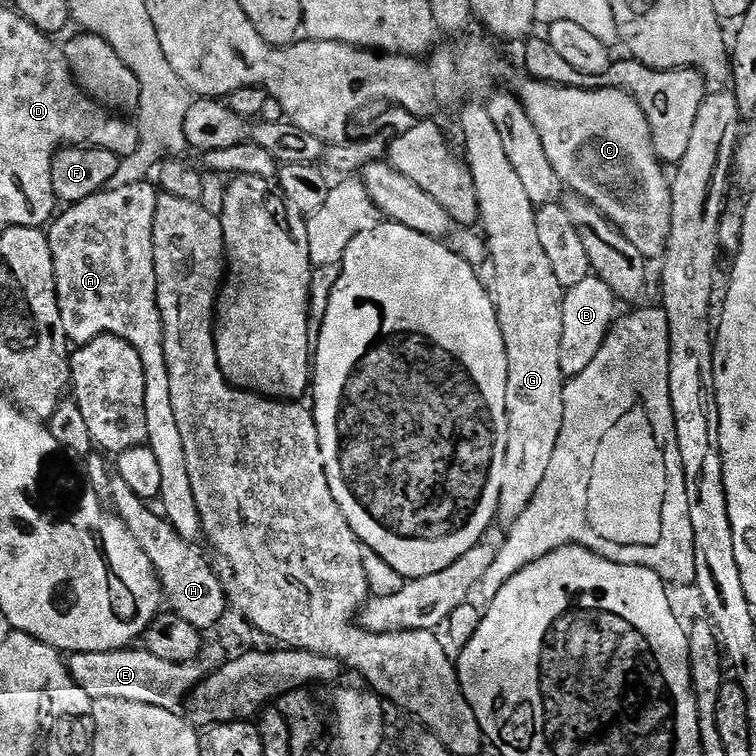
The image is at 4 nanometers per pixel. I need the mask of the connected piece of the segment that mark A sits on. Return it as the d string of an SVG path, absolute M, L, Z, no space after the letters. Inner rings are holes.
M145 182L135 184L134 186L122 186L121 188L107 187L102 192L95 192L90 198L86 198L82 202L65 207L51 221L50 227L47 229L48 246L47 255L52 255L52 276L56 279L54 290L58 294L58 306L62 314L62 326L66 330L69 341L73 345L86 345L99 336L119 336L126 343L136 340L136 336L140 336L140 348L137 350L141 356L142 366L145 368L145 408L146 408L146 426L148 427L147 447L154 450L154 458L158 458L158 467L162 473L162 490L158 497L159 503L164 503L162 507L163 515L168 523L174 526L174 530L189 542L196 542L201 539L202 529L200 527L200 515L198 514L198 506L194 502L194 490L190 486L190 474L186 470L186 454L182 446L182 434L178 434L178 426L174 422L174 406L170 406L170 374L166 366L166 358L160 360L160 351L164 349L164 328L152 328L152 324L156 324L156 319L160 316L148 316L148 312L140 312L140 316L132 316L132 312L128 312L128 308L148 308L148 304L152 304L152 279L156 277L158 270L154 266L154 250L152 249L152 227L154 226L154 214L156 213L156 201L158 199L158 188L155 183ZM132 324L140 324L140 332L132 332Z

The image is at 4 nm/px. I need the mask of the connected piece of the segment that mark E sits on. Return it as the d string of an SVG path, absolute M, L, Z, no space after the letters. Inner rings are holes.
M133 646L109 652L73 652L67 661L74 682L90 694L92 701L102 698L123 698L126 702L146 702L146 706L179 709L206 677L206 669L199 659L184 664L166 662L143 647Z

